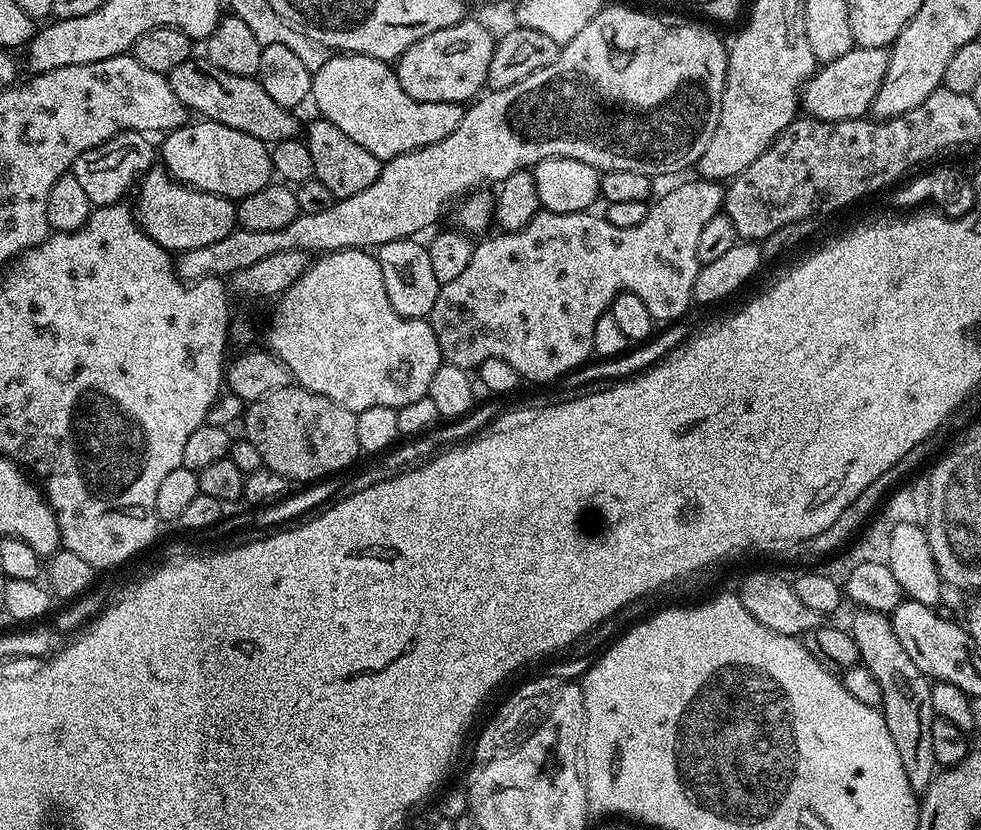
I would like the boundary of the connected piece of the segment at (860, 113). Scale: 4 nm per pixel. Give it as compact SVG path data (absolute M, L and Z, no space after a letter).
M853 46L842 58L820 64L802 89L802 108L813 120L858 120L867 117L886 76L890 52L888 48Z

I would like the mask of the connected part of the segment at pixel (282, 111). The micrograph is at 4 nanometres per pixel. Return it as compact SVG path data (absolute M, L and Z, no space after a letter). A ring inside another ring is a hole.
M193 58L182 62L166 75L170 90L174 90L174 98L178 98L178 102L182 102L189 113L197 117L213 120L234 130L242 130L265 142L290 140L297 135L293 113L274 102L259 79L226 74L226 70L218 70L218 66L211 64L207 58Z

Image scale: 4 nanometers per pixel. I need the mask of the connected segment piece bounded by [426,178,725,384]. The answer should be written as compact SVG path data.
M703 178L695 179L690 181L685 188L670 189L656 205L653 203L648 209L646 218L642 218L642 222L638 222L638 226L619 228L603 215L592 216L591 211L546 212L541 210L536 213L534 219L522 231L501 231L500 236L489 235L484 238L489 238L489 240L484 240L481 244L479 241L473 247L472 257L466 266L466 270L462 270L462 274L458 274L458 278L441 284L438 298L434 298L434 310L426 317L438 338L441 357L447 363L469 370L479 369L480 364L490 358L502 358L502 362L510 362L510 366L514 366L514 370L518 370L518 374L525 381L533 380L536 384L544 384L547 380L556 380L563 372L568 372L571 368L586 363L588 356L593 355L594 326L598 326L598 318L605 316L611 309L614 298L619 292L638 294L638 298L642 298L642 302L646 302L646 307L650 309L650 314L657 322L678 319L688 307L693 307L694 304L692 291L694 290L694 282L700 273L701 265L698 258L698 237L701 236L703 228L706 227L706 222L710 222L710 218L721 215L724 207L725 185L723 183Z

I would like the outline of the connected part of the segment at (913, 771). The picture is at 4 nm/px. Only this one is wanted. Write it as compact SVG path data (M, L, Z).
M860 610L855 614L857 616L852 620L850 631L858 646L859 663L864 664L866 670L870 670L870 674L874 674L874 678L878 678L878 686L882 686L882 702L879 709L884 713L886 730L890 730L890 738L894 738L894 747L902 757L902 770L906 770L906 782L910 784L913 792L923 794L938 771L938 765L934 758L934 745L930 735L930 726L934 719L930 702L932 684L929 677L924 676L922 670L918 670L918 666L914 666L914 662L906 654L906 649L902 647L902 642L898 642L898 634L894 634L892 621L885 613Z

